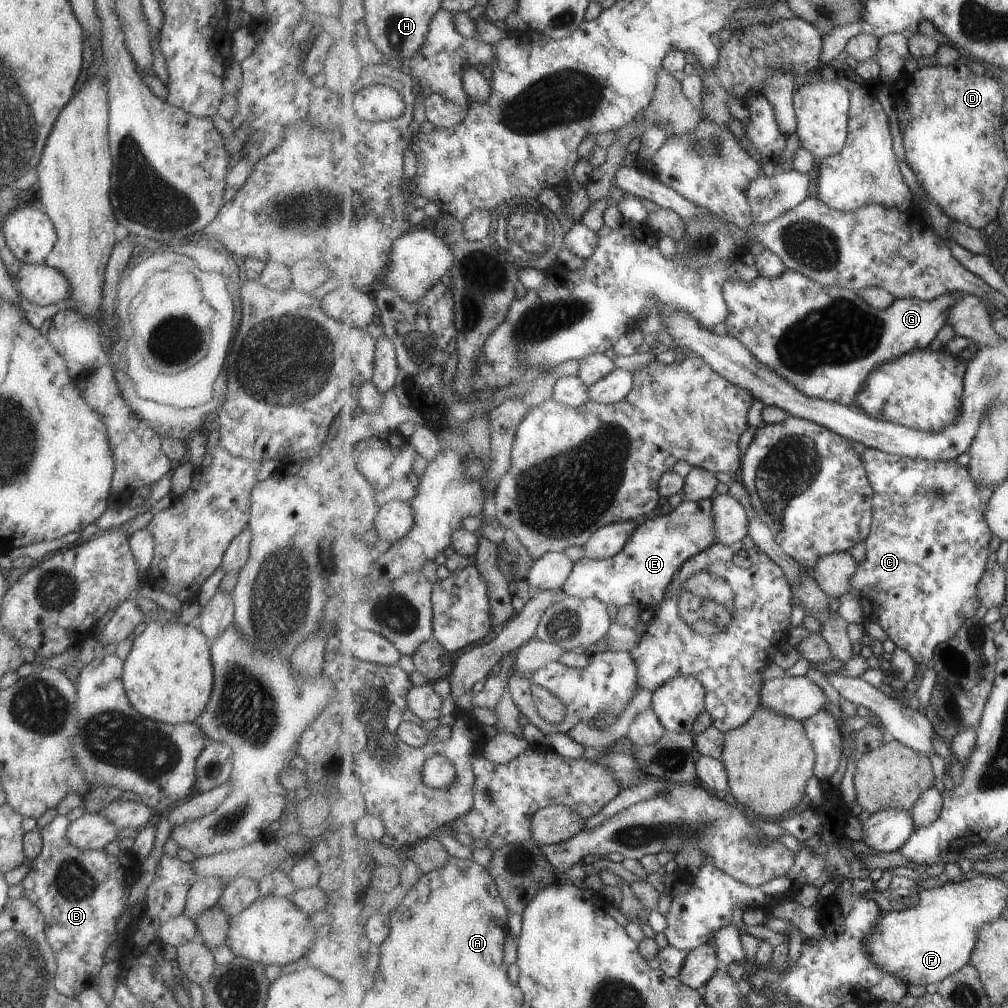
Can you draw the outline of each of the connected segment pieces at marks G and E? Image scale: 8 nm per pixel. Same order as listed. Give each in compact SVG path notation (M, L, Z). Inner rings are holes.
M788 268L783 274L781 274L781 276L772 279L765 278L763 275L750 278L746 281L740 279L729 279L724 284L724 297L729 307L728 317L726 318L725 324L728 326L729 334L734 336L736 339L739 339L746 348L753 353L753 356L758 358L760 363L763 363L771 370L774 370L780 377L786 378L789 382L792 382L801 392L803 392L803 394L828 401L840 402L847 406L853 406L862 386L865 385L871 372L875 371L879 365L893 362L893 360L898 356L910 353L912 350L927 348L929 344L937 338L939 330L941 330L945 324L948 324L950 310L954 304L959 301L961 296L965 296L965 294L957 292L947 293L942 294L941 297L934 298L933 300L923 300L920 298L896 298L895 302L890 307L878 309L871 306L862 295L857 294L854 290L849 290L845 287L821 286L821 284L811 280L808 276Z
M712 499L685 501L681 502L668 515L664 516L657 513L653 518L639 526L629 542L615 556L601 560L584 557L575 563L573 572L564 584L564 589L569 596L598 598L606 604L612 604L618 610L629 605L638 606L640 609L652 608L654 611L657 610L661 605L664 605L666 590L670 588L670 584L674 581L674 576L681 566L692 556L715 544L713 504Z

